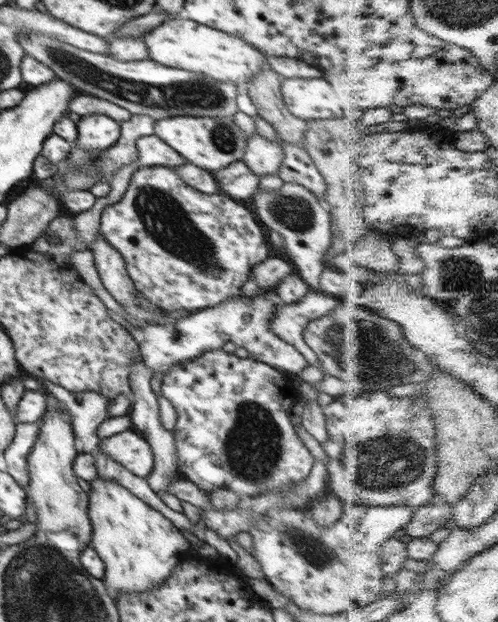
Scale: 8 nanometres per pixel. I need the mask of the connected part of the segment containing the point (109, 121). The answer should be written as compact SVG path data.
M92 113L80 117L76 123L78 136L75 145L82 149L104 151L120 136L120 123L106 114Z

